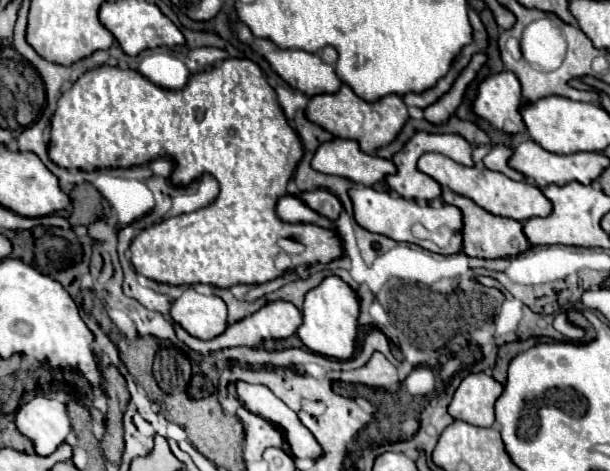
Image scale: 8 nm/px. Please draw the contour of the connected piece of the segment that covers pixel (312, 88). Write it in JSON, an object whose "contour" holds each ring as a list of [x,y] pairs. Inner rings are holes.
{"contour":[[[241,22],[237,24],[237,38],[239,38],[243,44],[251,46],[255,52],[259,52],[259,54],[271,64],[271,68],[273,68],[291,88],[303,92],[307,98],[313,98],[313,96],[317,96],[317,94],[321,94],[321,92],[337,92],[337,88],[341,88],[341,80],[337,78],[333,66],[327,64],[327,62],[323,62],[323,60],[319,58],[319,54],[311,54],[311,52],[305,52],[305,50],[283,50],[283,48],[277,48],[271,40],[255,38],[255,36],[251,34],[251,30],[249,30],[245,24],[241,24]]]}

